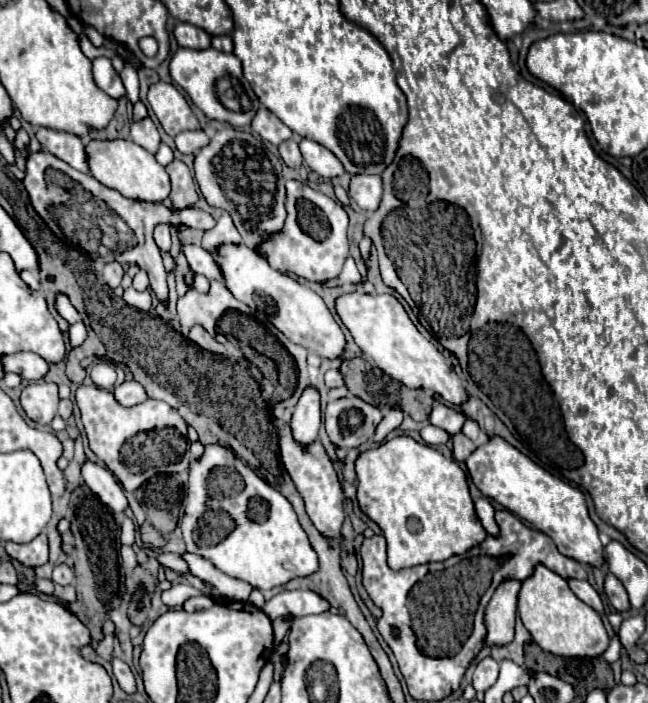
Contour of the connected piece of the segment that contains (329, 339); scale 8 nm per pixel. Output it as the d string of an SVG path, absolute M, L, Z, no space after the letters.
M245 245L221 247L221 251L217 251L215 259L217 259L217 263L221 263L229 291L241 303L249 305L251 309L259 309L257 297L267 295L275 301L277 311L271 311L267 317L289 341L317 353L319 357L327 357L327 359L343 357L345 335L343 335L341 327L337 325L337 321L333 319L327 305L323 303L323 299L315 291L311 291L309 287L305 287L297 279L291 279L289 275L273 271L269 267L269 263L265 263L265 259L261 259L261 255L257 255L253 249L249 249Z

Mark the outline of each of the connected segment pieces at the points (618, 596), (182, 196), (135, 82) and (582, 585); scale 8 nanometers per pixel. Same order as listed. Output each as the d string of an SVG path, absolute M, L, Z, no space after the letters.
M609 573L609 575L607 575L607 579L605 579L605 593L607 593L609 603L611 603L619 613L623 613L623 611L629 611L629 609L631 609L625 587L623 587L623 585L621 585L621 581L619 581L615 575L611 575L611 573Z
M173 159L165 169L171 177L171 203L173 203L173 209L181 211L181 209L197 207L199 195L197 195L195 181L191 177L189 167L183 161Z
M125 63L119 77L127 89L127 97L131 99L131 103L139 101L139 77L137 77L137 71L131 67L131 63Z
M567 579L567 583L569 583L569 587L571 587L571 591L583 601L583 603L587 603L589 607L593 607L595 611L599 611L599 613L603 613L603 603L601 603L601 597L599 597L599 593L587 583L587 581L579 581L579 579Z

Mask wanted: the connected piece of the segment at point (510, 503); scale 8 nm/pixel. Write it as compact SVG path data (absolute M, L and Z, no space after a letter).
M491 437L487 443L479 445L477 451L467 457L465 465L473 477L473 483L483 495L495 499L511 513L523 517L537 531L549 535L565 557L591 567L603 567L603 543L599 539L597 525L589 517L585 495L579 487L573 487L571 483L547 473L501 437Z

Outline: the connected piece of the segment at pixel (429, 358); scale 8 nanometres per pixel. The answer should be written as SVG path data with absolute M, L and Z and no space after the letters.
M347 293L337 299L337 313L345 327L351 331L355 343L361 351L375 361L375 365L407 385L409 389L433 389L439 397L451 405L463 405L467 401L467 391L463 381L457 381L451 359L447 359L431 341L427 341L417 327L411 323L407 311L393 295L365 295L365 293Z

